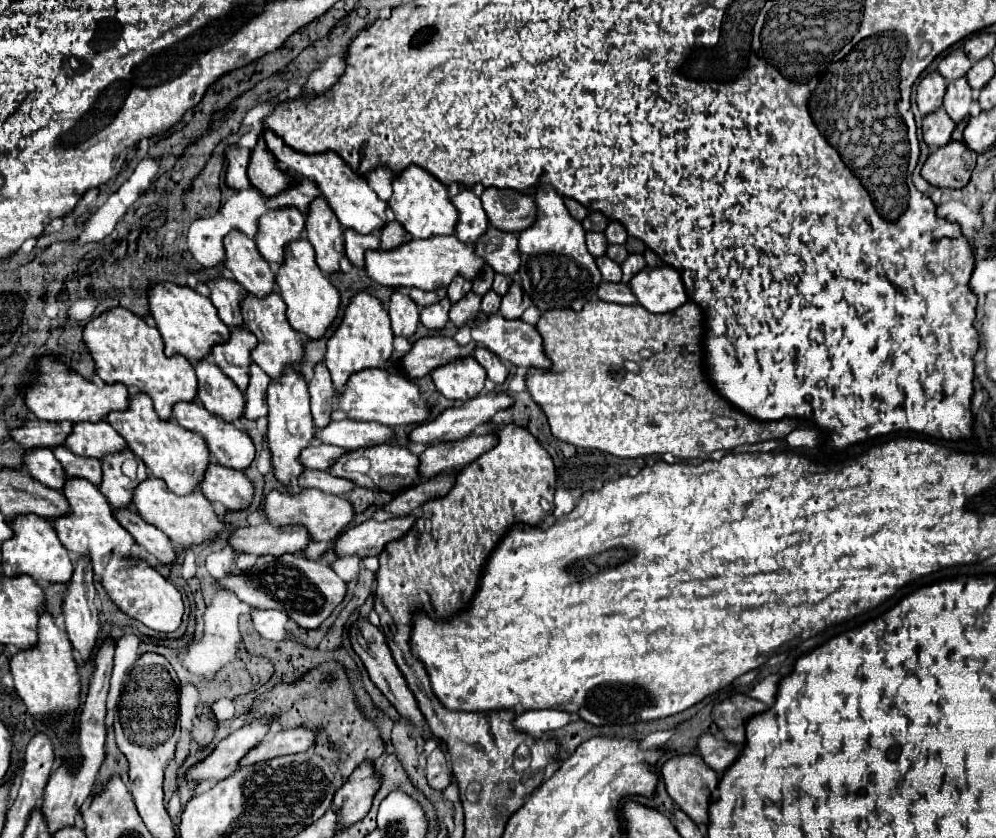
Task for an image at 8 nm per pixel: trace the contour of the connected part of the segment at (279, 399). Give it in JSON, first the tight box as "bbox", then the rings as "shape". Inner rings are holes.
{"bbox":[267,370,315,486],"shape":[[[287,370],[287,374],[283,374],[281,380],[271,382],[267,390],[267,404],[269,404],[267,442],[273,456],[273,474],[283,486],[289,486],[293,478],[299,478],[299,474],[305,470],[305,466],[299,460],[299,454],[305,446],[311,444],[315,434],[305,378],[295,370]]]}

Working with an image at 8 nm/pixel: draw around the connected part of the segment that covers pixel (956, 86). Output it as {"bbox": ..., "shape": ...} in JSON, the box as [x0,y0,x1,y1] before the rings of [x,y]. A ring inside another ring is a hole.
{"bbox":[943,78,973,124],"shape":[[[959,78],[959,80],[953,80],[947,84],[943,108],[949,114],[949,118],[959,124],[963,118],[969,116],[971,100],[973,100],[971,98],[971,86],[967,84],[965,78]]]}

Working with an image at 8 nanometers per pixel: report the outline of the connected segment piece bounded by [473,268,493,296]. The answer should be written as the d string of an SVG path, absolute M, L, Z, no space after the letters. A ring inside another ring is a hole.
M489 268L489 274L485 274L485 278L481 278L481 282L473 282L473 292L483 296L491 290L491 284L493 284L493 270Z

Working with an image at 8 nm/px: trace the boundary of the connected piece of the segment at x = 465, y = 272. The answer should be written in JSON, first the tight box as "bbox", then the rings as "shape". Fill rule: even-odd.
{"bbox":[365,236,485,290],"shape":[[[431,236],[425,240],[411,240],[395,250],[369,250],[365,254],[367,276],[383,286],[391,288],[421,288],[421,290],[437,290],[441,286],[449,286],[455,276],[463,276],[473,282],[485,268],[485,260],[475,252],[475,244],[463,244],[455,236]]]}

